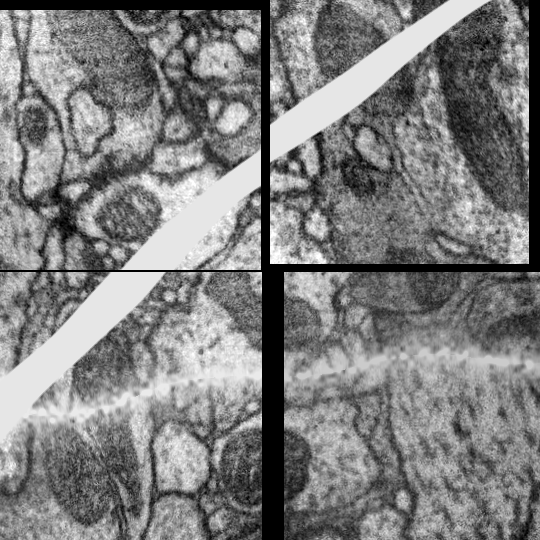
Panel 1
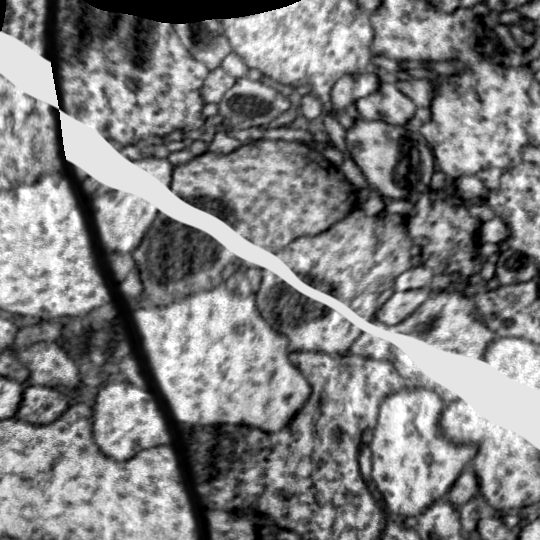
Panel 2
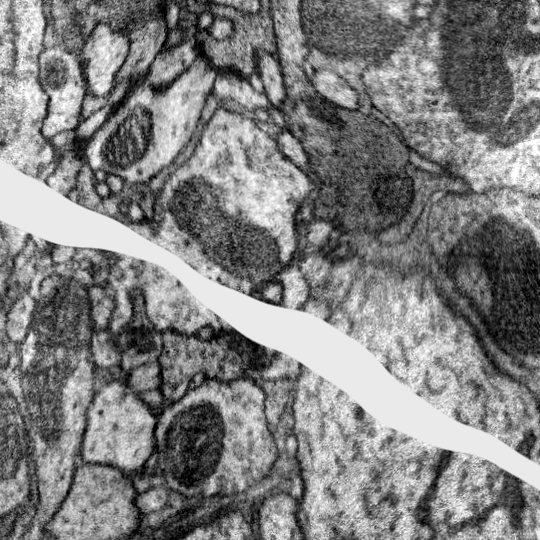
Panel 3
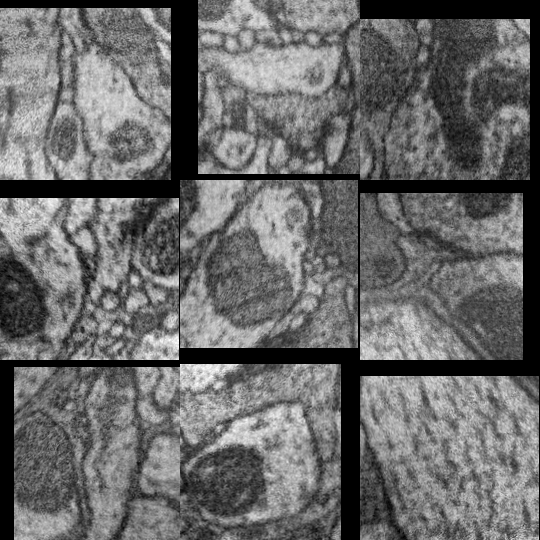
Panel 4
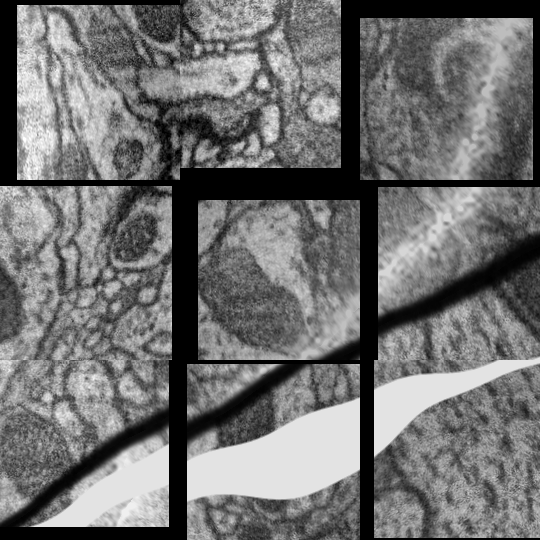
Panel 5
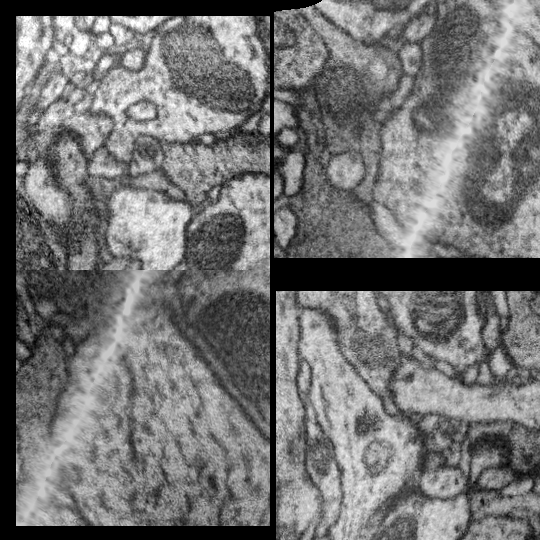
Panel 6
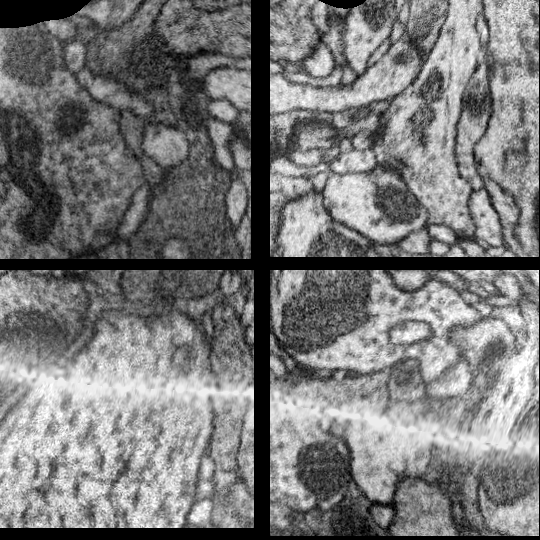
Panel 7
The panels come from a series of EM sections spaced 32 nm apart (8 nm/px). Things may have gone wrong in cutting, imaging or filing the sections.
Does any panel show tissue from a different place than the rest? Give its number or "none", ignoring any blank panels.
2

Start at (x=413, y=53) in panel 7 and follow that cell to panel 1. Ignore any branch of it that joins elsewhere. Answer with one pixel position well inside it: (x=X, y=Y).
(x=219, y=60)

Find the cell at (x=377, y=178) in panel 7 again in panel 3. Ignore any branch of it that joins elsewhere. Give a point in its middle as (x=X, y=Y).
(x=139, y=134)

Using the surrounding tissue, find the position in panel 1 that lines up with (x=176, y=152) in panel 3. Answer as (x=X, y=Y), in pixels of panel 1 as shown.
(x=211, y=256)

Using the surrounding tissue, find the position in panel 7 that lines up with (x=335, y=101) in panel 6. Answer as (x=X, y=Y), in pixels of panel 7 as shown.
(x=159, y=72)

